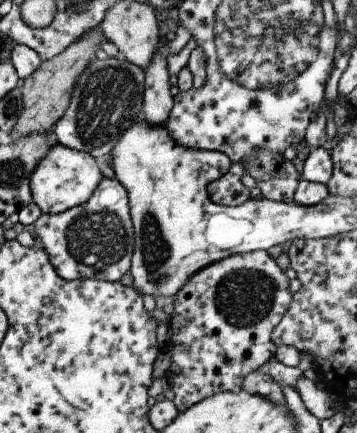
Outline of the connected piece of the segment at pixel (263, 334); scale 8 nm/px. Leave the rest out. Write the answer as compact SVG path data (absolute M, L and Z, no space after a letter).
M266 251L234 254L215 261L194 272L178 290L171 301L174 311L168 319L170 331L167 349L172 353L172 363L165 377L172 384L174 405L179 413L222 392L239 392L243 379L254 370L261 369L274 357L277 345L272 341L272 330L286 313L293 295L288 289L289 279L277 261Z

